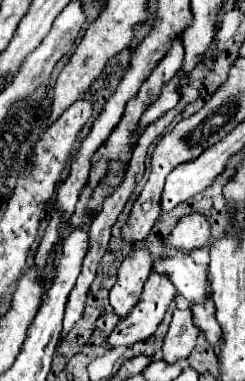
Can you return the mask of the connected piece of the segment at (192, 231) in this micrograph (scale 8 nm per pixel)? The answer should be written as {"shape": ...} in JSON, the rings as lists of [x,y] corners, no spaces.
{"shape":[[[192,214],[192,216],[184,216],[178,226],[172,230],[172,234],[168,236],[166,244],[170,248],[178,248],[184,252],[202,248],[210,238],[210,224],[204,216],[200,214]]]}

